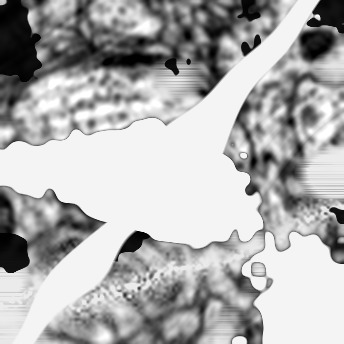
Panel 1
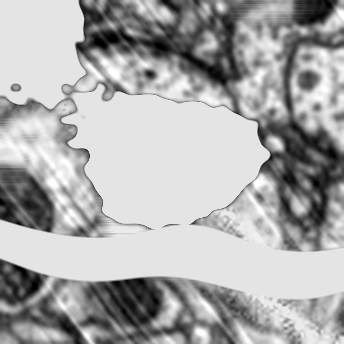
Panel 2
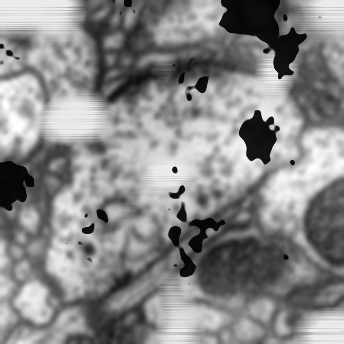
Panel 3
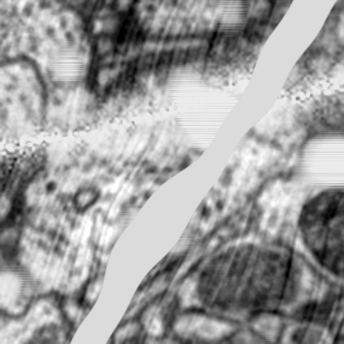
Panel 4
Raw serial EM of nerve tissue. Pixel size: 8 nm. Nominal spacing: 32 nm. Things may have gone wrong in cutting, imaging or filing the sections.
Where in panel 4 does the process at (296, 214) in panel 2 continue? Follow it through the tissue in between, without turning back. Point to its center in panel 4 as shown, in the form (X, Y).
(0, 204)

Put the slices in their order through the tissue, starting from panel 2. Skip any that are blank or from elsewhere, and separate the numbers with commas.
2, 1, 3, 4

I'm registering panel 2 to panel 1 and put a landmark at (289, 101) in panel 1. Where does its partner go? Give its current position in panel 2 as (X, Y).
(286, 66)

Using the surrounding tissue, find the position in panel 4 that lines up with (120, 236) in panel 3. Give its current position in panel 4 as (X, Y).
(89, 223)

